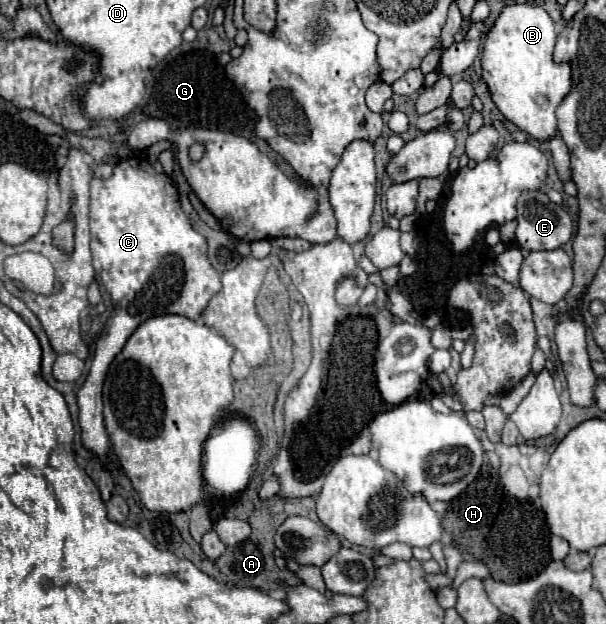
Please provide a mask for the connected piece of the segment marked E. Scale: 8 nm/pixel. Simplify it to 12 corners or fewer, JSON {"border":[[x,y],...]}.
{"border":[[544,192],[518,198],[516,240],[554,250],[572,238],[572,220]]}

